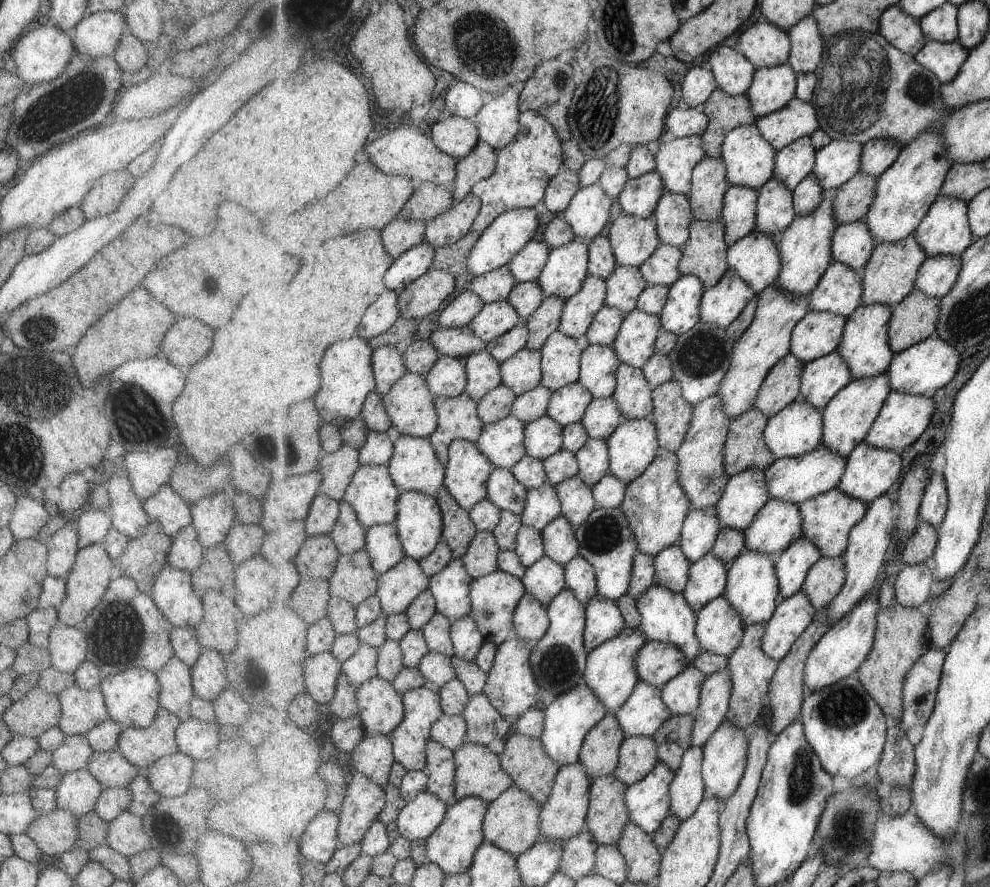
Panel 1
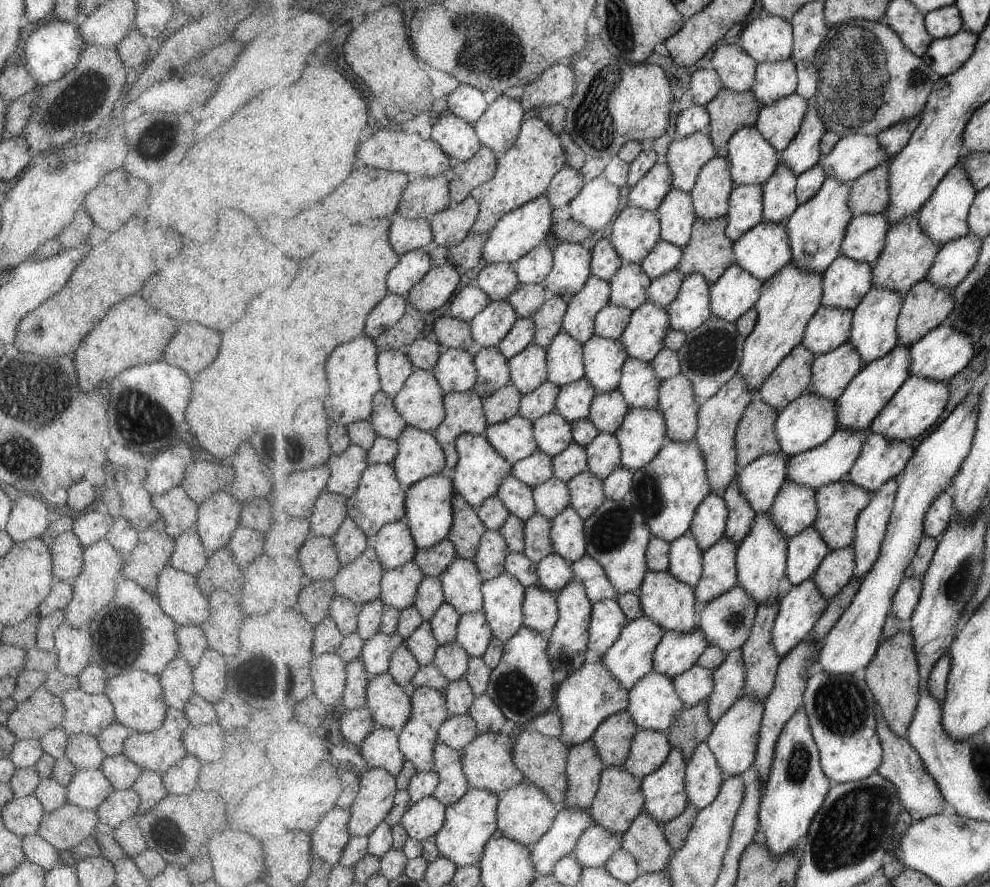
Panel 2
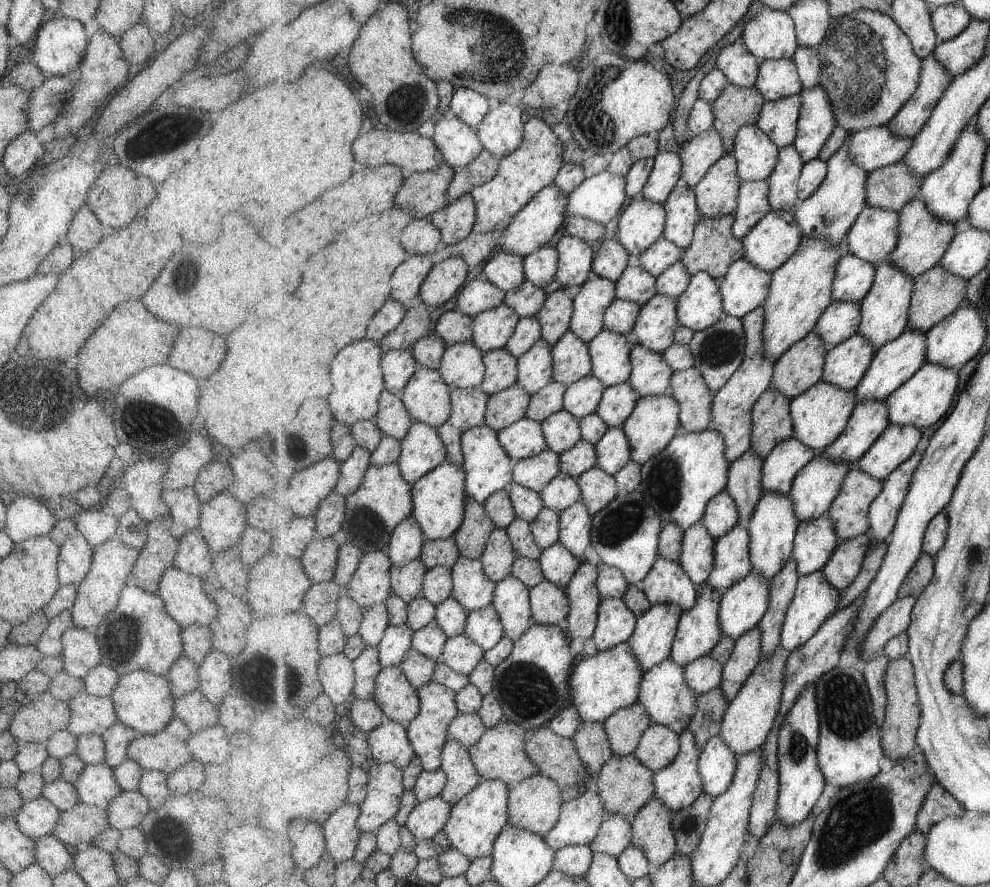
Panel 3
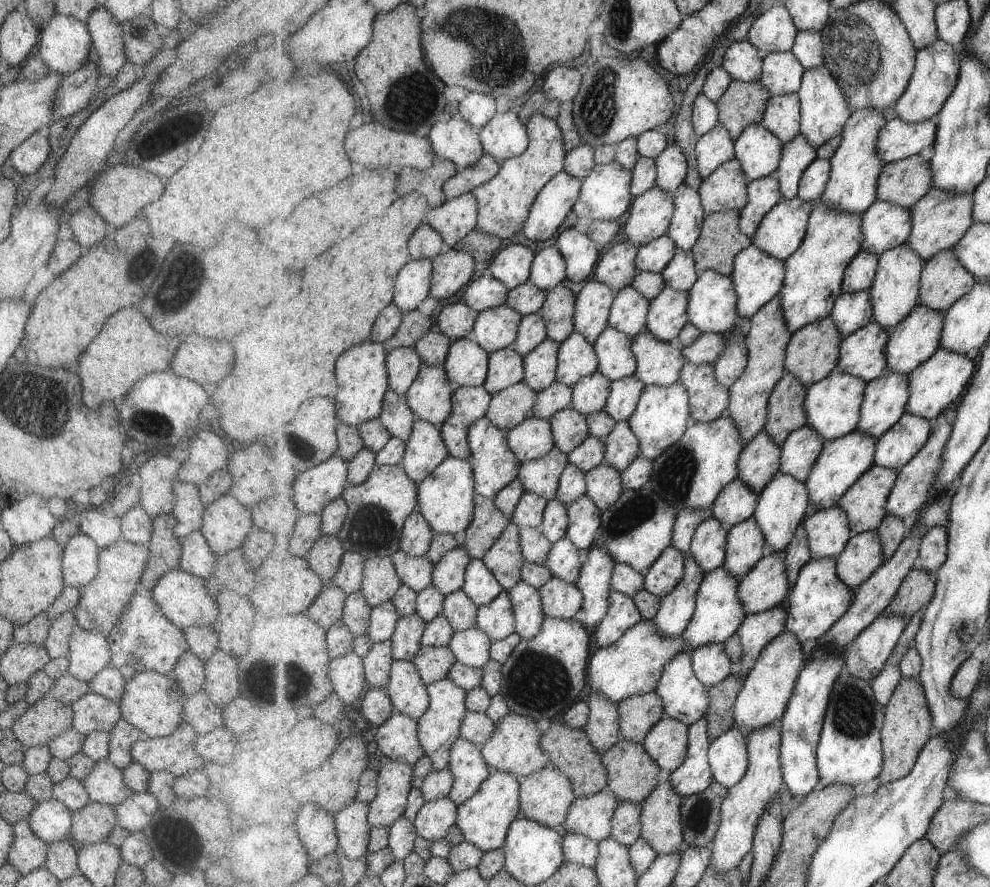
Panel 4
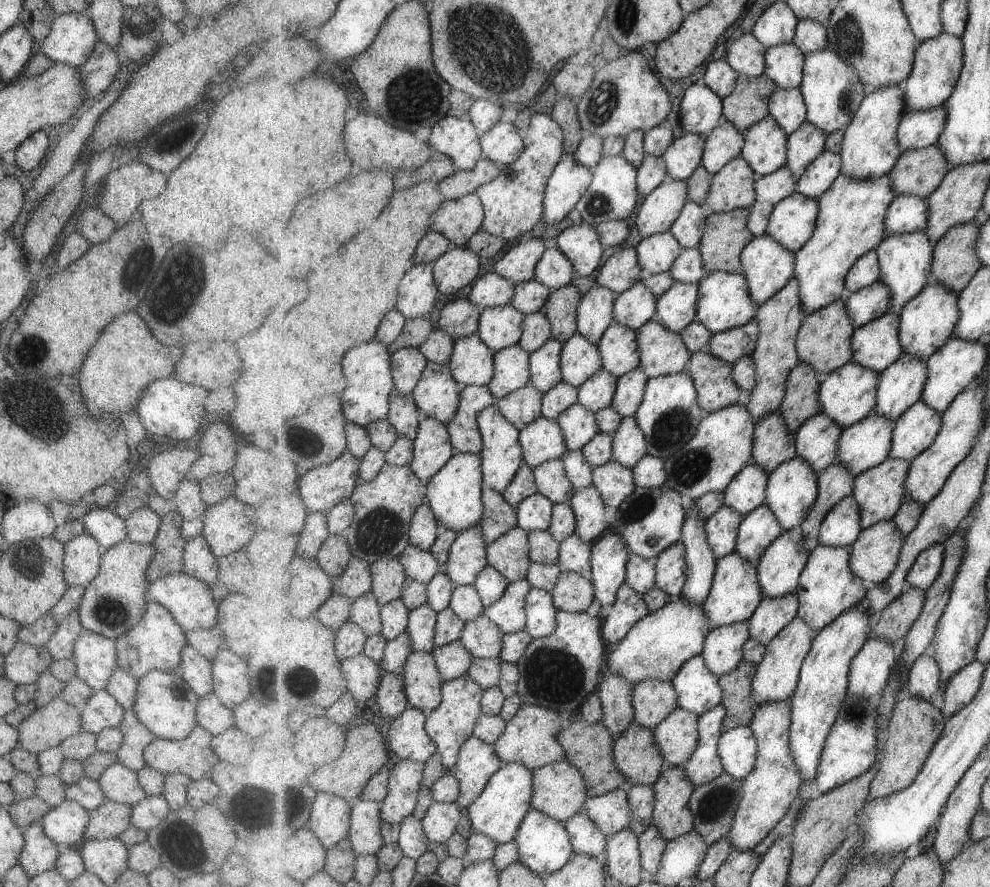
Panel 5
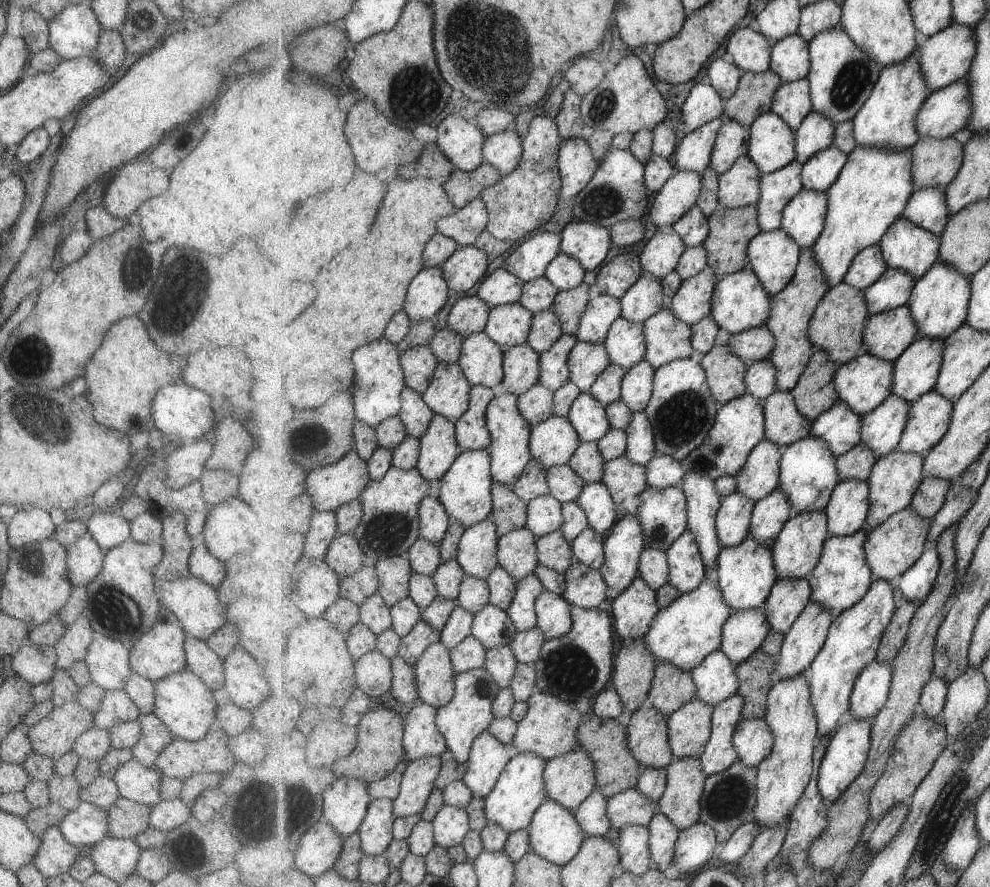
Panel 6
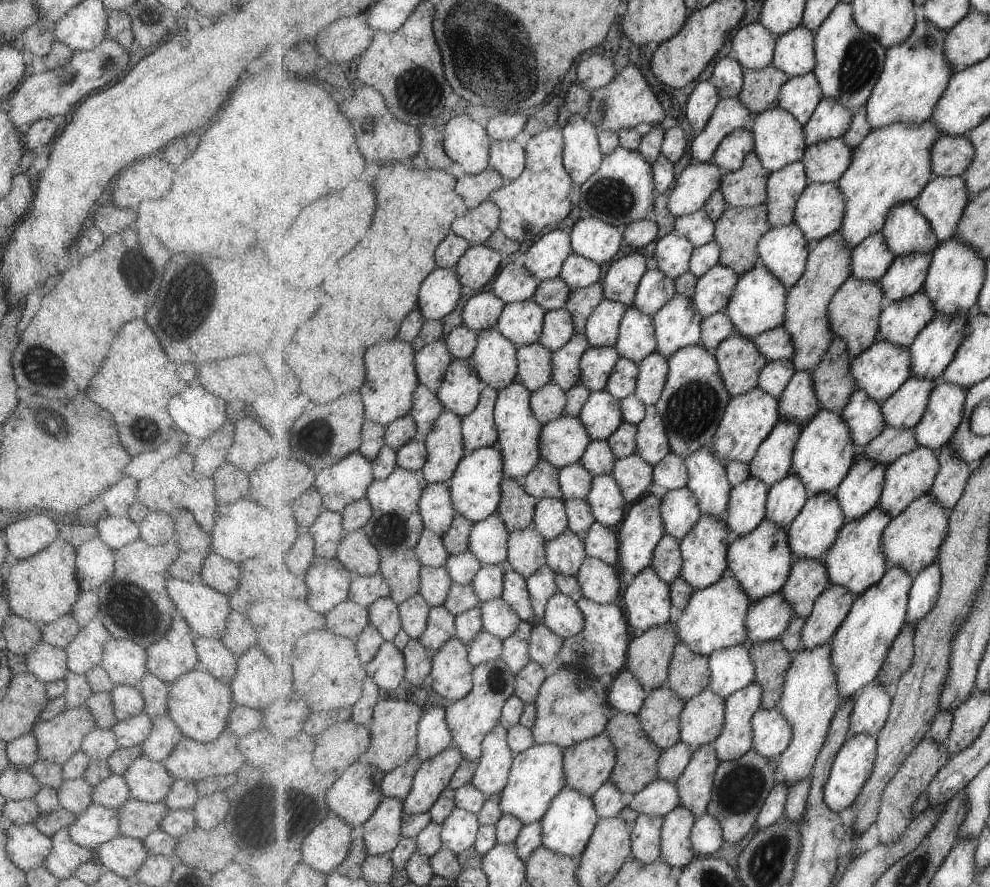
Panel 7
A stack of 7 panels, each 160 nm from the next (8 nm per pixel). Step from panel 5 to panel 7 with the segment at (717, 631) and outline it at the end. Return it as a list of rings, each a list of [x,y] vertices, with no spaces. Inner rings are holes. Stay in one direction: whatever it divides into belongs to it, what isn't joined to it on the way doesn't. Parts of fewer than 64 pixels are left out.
[[[782,592],[753,601],[746,620],[748,642],[745,645],[751,646],[780,638],[795,615],[796,610]]]

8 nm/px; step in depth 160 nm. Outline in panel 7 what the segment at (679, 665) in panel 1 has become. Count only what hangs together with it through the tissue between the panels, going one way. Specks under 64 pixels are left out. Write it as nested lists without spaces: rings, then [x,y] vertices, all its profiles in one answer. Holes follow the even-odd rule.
[[[767,520],[749,535],[737,537],[737,540],[729,545],[729,574],[737,576],[752,601],[782,592],[782,588],[789,580],[794,561],[793,550],[789,548],[789,532]]]

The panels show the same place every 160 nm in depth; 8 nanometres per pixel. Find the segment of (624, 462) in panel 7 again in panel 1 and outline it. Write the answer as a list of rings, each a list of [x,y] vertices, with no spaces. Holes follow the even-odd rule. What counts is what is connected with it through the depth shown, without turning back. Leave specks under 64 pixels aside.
[[[579,476],[558,483],[554,486],[562,504],[562,515],[567,516],[573,528],[584,524],[597,509],[592,488]]]

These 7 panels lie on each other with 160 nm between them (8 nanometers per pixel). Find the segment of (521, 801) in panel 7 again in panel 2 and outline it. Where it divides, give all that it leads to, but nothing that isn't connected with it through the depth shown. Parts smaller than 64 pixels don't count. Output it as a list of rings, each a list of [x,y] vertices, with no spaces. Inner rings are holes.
[[[470,789],[459,802],[447,807],[444,828],[441,828],[436,835],[441,857],[453,860],[458,868],[480,864],[485,846],[498,833],[497,806],[499,804],[498,795],[491,790]]]

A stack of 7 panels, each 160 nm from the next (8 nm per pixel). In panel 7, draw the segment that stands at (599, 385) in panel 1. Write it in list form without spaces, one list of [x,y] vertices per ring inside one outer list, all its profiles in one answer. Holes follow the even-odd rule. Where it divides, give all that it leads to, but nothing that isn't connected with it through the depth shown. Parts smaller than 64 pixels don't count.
[[[629,307],[624,320],[621,320],[619,340],[617,340],[615,348],[617,348],[620,356],[629,358],[637,363],[640,363],[650,355],[657,353],[658,344],[655,324],[653,324],[653,316],[644,314],[640,309],[635,307]]]

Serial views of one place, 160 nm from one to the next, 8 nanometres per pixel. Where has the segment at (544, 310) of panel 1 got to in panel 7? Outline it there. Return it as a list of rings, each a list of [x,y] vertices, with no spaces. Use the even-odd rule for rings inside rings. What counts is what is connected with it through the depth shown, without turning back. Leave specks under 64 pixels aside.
[[[600,283],[572,292],[565,310],[572,313],[573,324],[576,325],[577,332],[585,333],[585,326],[588,324],[589,316],[596,312],[597,306],[604,299],[604,285]]]

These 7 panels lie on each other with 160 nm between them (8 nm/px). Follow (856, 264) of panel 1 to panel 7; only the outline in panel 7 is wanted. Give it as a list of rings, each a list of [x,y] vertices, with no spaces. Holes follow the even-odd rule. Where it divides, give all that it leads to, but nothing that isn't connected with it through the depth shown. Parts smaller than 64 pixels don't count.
[[[936,177],[915,200],[919,212],[929,220],[940,243],[952,240],[971,197],[965,180]]]

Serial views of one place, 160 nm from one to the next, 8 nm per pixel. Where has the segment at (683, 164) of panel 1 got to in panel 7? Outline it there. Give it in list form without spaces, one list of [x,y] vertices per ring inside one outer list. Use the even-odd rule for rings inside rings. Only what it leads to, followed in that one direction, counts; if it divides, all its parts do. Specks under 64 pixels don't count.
[[[738,129],[725,138],[717,150],[713,162],[728,172],[739,171],[743,168],[746,157],[755,149],[754,133]]]

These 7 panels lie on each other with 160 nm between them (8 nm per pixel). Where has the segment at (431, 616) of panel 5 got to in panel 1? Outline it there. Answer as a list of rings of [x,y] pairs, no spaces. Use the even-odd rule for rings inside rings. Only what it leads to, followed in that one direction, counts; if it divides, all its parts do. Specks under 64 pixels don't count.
[[[362,644],[359,651],[342,664],[343,673],[347,674],[349,682],[358,688],[369,680],[378,677],[378,648]]]

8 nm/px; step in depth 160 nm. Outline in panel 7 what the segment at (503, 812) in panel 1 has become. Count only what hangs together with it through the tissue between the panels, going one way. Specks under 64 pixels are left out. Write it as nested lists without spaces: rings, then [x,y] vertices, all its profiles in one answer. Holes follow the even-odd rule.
[[[609,733],[564,749],[568,785],[592,797],[609,779],[617,766],[618,750]]]

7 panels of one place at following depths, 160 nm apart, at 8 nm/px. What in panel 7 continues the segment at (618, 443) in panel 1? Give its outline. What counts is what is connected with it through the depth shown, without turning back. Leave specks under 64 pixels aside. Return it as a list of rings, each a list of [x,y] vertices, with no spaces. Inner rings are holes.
[[[701,343],[681,348],[681,351],[668,360],[668,380],[665,382],[661,400],[655,404],[655,408],[668,429],[671,453],[686,459],[701,448],[713,449],[725,408],[728,408],[732,396],[725,388],[716,356],[705,346],[701,346]]]

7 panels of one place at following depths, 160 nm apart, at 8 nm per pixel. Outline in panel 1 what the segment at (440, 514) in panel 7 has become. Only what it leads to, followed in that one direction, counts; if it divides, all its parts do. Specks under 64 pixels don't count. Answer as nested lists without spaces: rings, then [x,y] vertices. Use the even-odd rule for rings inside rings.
[[[396,523],[376,525],[367,530],[366,550],[372,558],[372,566],[380,576],[406,558]]]

